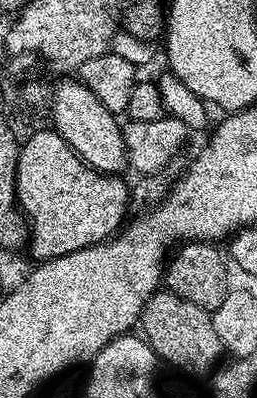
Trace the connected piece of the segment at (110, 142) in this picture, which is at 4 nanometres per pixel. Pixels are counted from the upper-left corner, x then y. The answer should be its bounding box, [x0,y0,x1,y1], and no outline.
[50,80,128,174]

